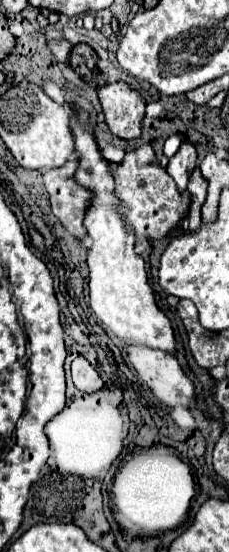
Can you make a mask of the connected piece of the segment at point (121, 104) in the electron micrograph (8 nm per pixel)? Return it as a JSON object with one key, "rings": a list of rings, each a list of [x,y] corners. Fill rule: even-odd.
{"rings":[[[117,81],[99,89],[101,107],[109,131],[121,139],[137,139],[141,135],[141,119],[145,115],[145,99],[127,83]]]}

